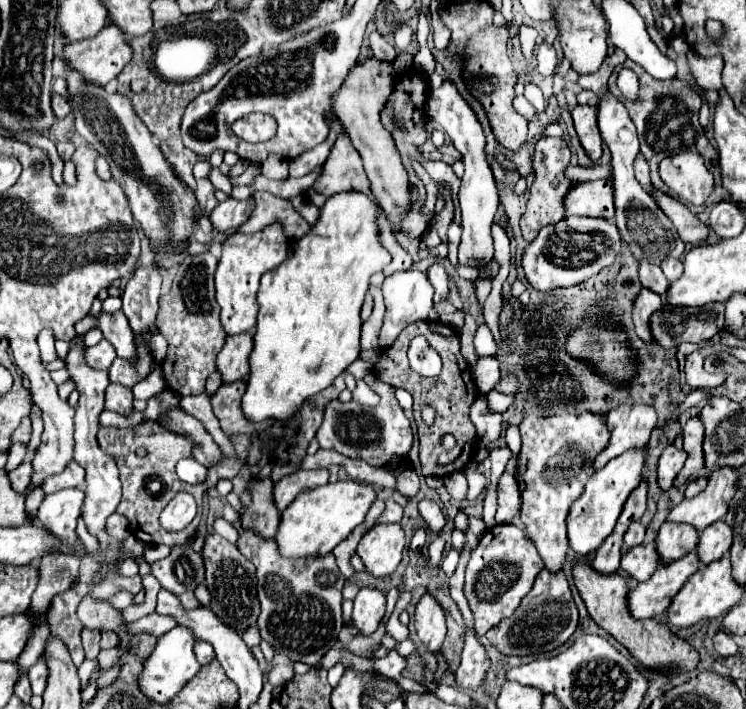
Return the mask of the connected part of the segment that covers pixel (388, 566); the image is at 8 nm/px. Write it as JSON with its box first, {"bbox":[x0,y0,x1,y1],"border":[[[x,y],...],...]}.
{"bbox":[356,523,406,577],"border":[[[378,523],[360,539],[356,553],[362,557],[368,573],[384,577],[396,571],[404,547],[406,535],[400,523]]]}

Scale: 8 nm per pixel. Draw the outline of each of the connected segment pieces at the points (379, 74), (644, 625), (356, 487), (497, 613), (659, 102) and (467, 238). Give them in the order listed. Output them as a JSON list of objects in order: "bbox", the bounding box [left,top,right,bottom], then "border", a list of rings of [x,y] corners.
[{"bbox":[334,57,412,235],"border":[[[374,57],[360,59],[356,63],[356,67],[348,73],[342,89],[334,95],[334,111],[336,111],[338,119],[342,121],[342,125],[346,127],[352,145],[356,147],[356,151],[360,153],[360,157],[364,161],[364,169],[370,179],[372,195],[376,195],[376,201],[388,215],[392,233],[398,235],[398,233],[402,233],[400,225],[410,211],[412,193],[410,193],[408,173],[400,161],[396,143],[380,121],[380,111],[384,109],[388,97],[394,91],[394,75],[396,73],[392,69],[392,65],[386,61],[378,61]]]},{"bbox":[572,561,698,671],"border":[[[574,561],[572,565],[572,577],[574,583],[580,591],[580,597],[586,603],[586,609],[590,617],[606,629],[616,641],[620,641],[632,657],[646,669],[670,669],[670,671],[690,671],[698,665],[698,653],[692,649],[690,643],[686,643],[682,637],[670,631],[670,627],[658,619],[632,619],[628,615],[628,583],[622,575],[612,573],[612,575],[600,575],[594,571],[592,565],[584,561]]]},{"bbox":[276,481,376,559],"border":[[[336,481],[314,487],[312,491],[302,491],[290,507],[282,511],[282,521],[276,533],[276,543],[280,555],[298,559],[298,557],[316,557],[330,553],[354,527],[358,527],[366,513],[370,511],[372,503],[376,501],[376,491],[368,483],[358,481]]]},{"bbox":[464,525,544,635],"border":[[[494,525],[486,529],[480,543],[470,555],[466,565],[466,585],[464,593],[474,613],[474,629],[484,635],[488,629],[496,627],[502,619],[510,617],[520,605],[522,597],[532,589],[536,575],[544,569],[544,562],[522,529],[516,525]]]},{"bbox":[622,59,722,181],"border":[[[630,59],[624,63],[636,75],[640,77],[640,103],[628,103],[622,97],[622,103],[626,105],[636,129],[638,129],[638,139],[640,139],[640,153],[648,159],[652,179],[660,179],[658,175],[658,163],[676,151],[698,151],[706,159],[706,167],[714,173],[714,181],[722,181],[720,175],[720,165],[718,165],[718,153],[710,145],[704,129],[698,123],[698,111],[702,105],[702,97],[694,93],[684,81],[680,79],[654,79],[650,77],[640,65],[632,63]]]},{"bbox":[426,79,498,267],"border":[[[446,79],[436,91],[430,93],[426,101],[426,115],[430,121],[438,123],[444,133],[452,139],[454,147],[462,153],[464,161],[464,177],[462,177],[462,187],[458,193],[460,199],[460,209],[462,209],[462,241],[458,249],[458,259],[460,263],[468,267],[482,267],[492,261],[492,235],[490,235],[490,225],[494,223],[496,209],[498,209],[498,191],[496,191],[496,181],[490,169],[490,163],[486,159],[486,135],[484,129],[472,111],[472,107],[466,103],[466,99],[460,95],[452,79]]]}]

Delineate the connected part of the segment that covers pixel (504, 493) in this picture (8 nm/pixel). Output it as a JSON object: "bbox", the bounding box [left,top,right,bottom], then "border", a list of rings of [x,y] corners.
{"bbox":[496,473,520,523],"border":[[[504,473],[498,481],[498,511],[496,523],[510,523],[520,511],[520,489],[512,475]]]}

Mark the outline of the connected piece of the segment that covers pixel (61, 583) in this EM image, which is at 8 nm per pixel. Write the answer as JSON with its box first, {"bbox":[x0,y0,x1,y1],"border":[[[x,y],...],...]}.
{"bbox":[32,553,80,615],"border":[[[50,553],[40,559],[40,583],[32,595],[32,613],[44,615],[54,595],[68,591],[78,579],[80,559],[68,553]]]}

